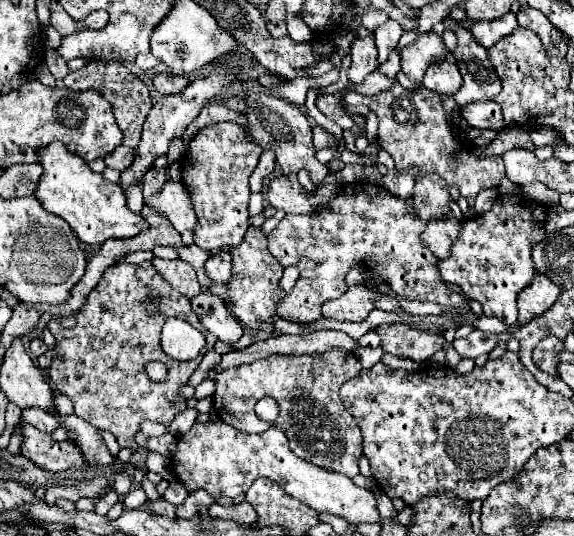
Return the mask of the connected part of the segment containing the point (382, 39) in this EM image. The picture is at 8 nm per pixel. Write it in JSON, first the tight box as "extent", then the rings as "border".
{"extent":[374,20,402,64],"border":[[[388,20],[386,24],[378,26],[374,30],[374,38],[376,38],[376,48],[378,48],[378,62],[384,64],[390,56],[390,52],[398,46],[398,40],[402,36],[402,26],[394,20]]]}

